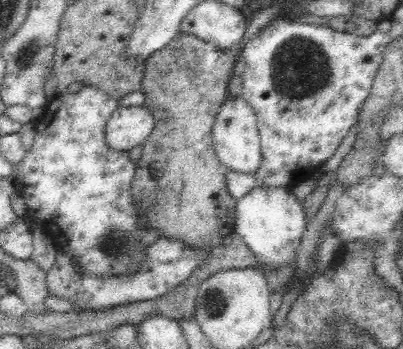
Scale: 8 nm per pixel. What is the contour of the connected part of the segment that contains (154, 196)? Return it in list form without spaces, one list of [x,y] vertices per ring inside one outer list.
[[[180,32],[178,36],[172,38],[164,48],[156,50],[152,56],[145,60],[145,69],[142,77],[142,88],[141,91],[144,93],[146,100],[143,105],[148,108],[154,117],[154,128],[153,131],[146,137],[146,140],[141,144],[142,151],[141,157],[136,162],[137,167],[131,182],[131,200],[133,200],[133,206],[137,208],[137,220],[139,224],[148,224],[144,226],[144,231],[155,230],[160,232],[160,237],[168,239],[179,240],[186,246],[189,246],[192,250],[206,250],[210,251],[226,239],[233,231],[235,231],[236,222],[236,203],[237,200],[230,195],[228,192],[226,182],[226,171],[227,168],[220,164],[219,158],[217,157],[215,146],[213,143],[213,136],[211,128],[218,110],[218,107],[226,100],[228,94],[228,84],[230,81],[230,73],[224,74],[224,70],[228,72],[228,66],[232,66],[232,54],[236,54],[236,49],[228,49],[228,54],[225,53],[224,49],[212,50],[210,44],[206,44],[206,41],[202,41],[200,38],[192,34],[186,34]]]

